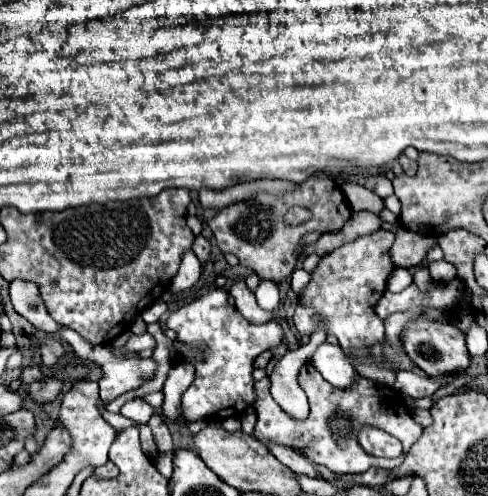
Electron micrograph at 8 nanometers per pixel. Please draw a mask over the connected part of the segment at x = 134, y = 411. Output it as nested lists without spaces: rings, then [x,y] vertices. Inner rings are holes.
[[[134,398],[134,400],[130,400],[130,402],[126,402],[122,406],[120,414],[126,416],[126,418],[130,418],[136,424],[146,424],[152,418],[154,408],[150,404],[146,404],[142,398]]]

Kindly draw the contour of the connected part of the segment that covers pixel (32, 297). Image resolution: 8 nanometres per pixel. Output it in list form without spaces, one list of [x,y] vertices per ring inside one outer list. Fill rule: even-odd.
[[[26,280],[10,282],[10,302],[14,310],[20,316],[24,316],[30,324],[34,324],[38,330],[44,330],[48,334],[60,332],[60,326],[52,320],[52,316],[44,308],[38,284]]]

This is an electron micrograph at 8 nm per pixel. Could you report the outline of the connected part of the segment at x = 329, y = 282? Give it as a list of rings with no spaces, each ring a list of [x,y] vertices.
[[[376,230],[374,234],[360,236],[350,244],[320,258],[318,268],[312,272],[310,284],[302,290],[294,312],[294,328],[300,336],[312,334],[316,328],[330,330],[344,350],[370,346],[384,340],[384,322],[376,316],[374,306],[386,290],[388,276],[394,270],[390,248],[394,232]]]

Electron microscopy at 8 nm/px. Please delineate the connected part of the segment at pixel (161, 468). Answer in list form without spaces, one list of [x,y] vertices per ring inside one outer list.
[[[172,454],[158,456],[156,468],[158,468],[158,472],[160,472],[164,478],[170,478],[170,476],[172,476]]]

